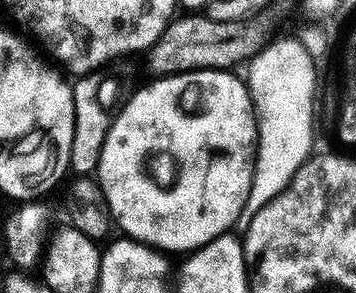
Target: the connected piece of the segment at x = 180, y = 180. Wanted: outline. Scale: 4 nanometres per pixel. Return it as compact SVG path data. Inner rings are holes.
M203 68L199 72L182 72L176 76L160 76L152 79L152 84L139 88L118 109L112 119L111 129L105 138L105 146L101 150L101 162L97 169L97 179L105 198L109 202L112 221L117 225L120 233L141 244L150 244L151 247L162 250L164 253L190 253L213 238L230 233L231 228L243 216L243 207L249 198L249 190L255 173L255 149L259 143L259 125L255 122L255 107L251 105L251 95L247 93L246 83L235 77L236 73L222 68Z

